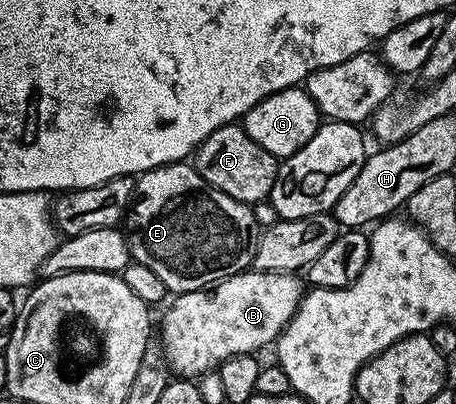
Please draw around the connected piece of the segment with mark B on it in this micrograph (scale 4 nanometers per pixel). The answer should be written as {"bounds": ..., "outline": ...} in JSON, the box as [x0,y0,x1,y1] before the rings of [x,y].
{"bounds":[160,271,304,379],"outline":[[[243,271],[237,273],[235,277],[226,277],[220,282],[217,282],[213,287],[207,287],[205,289],[197,289],[191,293],[177,294],[165,306],[166,314],[162,317],[162,345],[160,344],[160,352],[171,372],[171,374],[177,375],[182,379],[197,379],[202,376],[203,373],[208,373],[217,370],[218,366],[223,361],[227,361],[229,357],[235,357],[238,353],[248,353],[251,355],[257,354],[257,349],[262,349],[265,345],[273,346],[277,342],[279,335],[285,329],[287,323],[293,319],[294,313],[298,310],[298,304],[301,303],[304,296],[304,281],[297,272],[292,273],[259,273],[257,271]]]}

